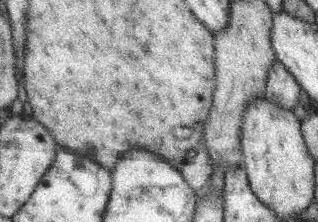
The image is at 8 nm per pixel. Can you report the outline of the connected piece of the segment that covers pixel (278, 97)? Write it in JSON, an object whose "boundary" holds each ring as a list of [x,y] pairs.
{"boundary":[[[277,59],[270,70],[265,99],[282,109],[293,110],[300,103],[301,85]]]}

